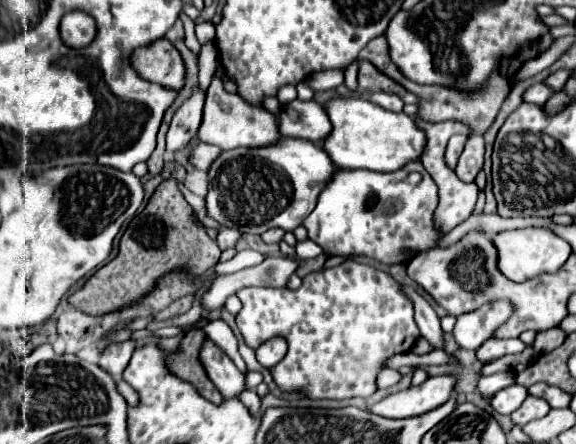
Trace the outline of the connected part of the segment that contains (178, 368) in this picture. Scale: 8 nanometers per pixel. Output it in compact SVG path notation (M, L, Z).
M201 330L187 332L183 336L179 348L175 352L169 352L169 356L165 358L165 366L177 378L193 384L195 390L205 400L209 400L213 404L221 404L223 398L221 398L219 390L213 386L213 382L209 382L209 378L199 362L199 348L201 348L203 340L205 340L205 334Z

